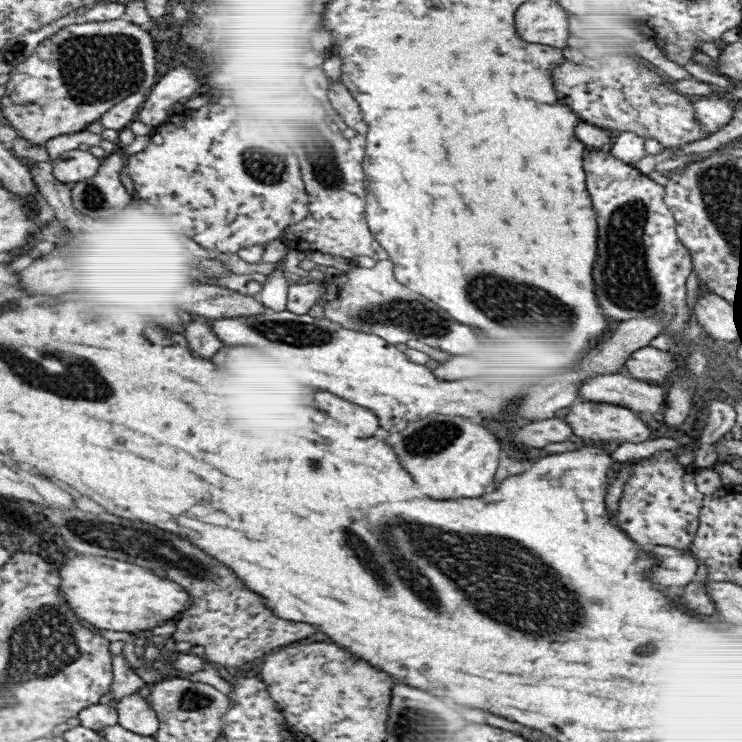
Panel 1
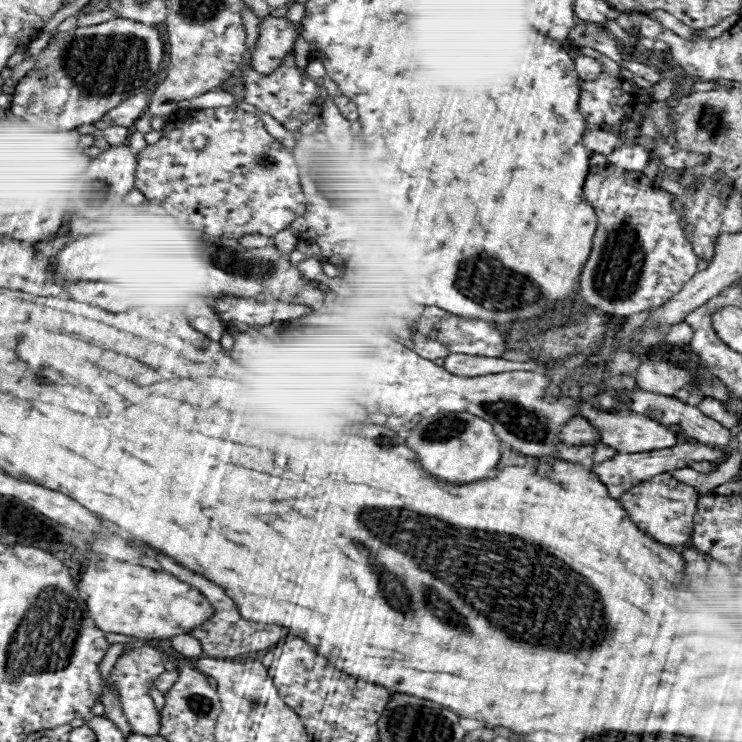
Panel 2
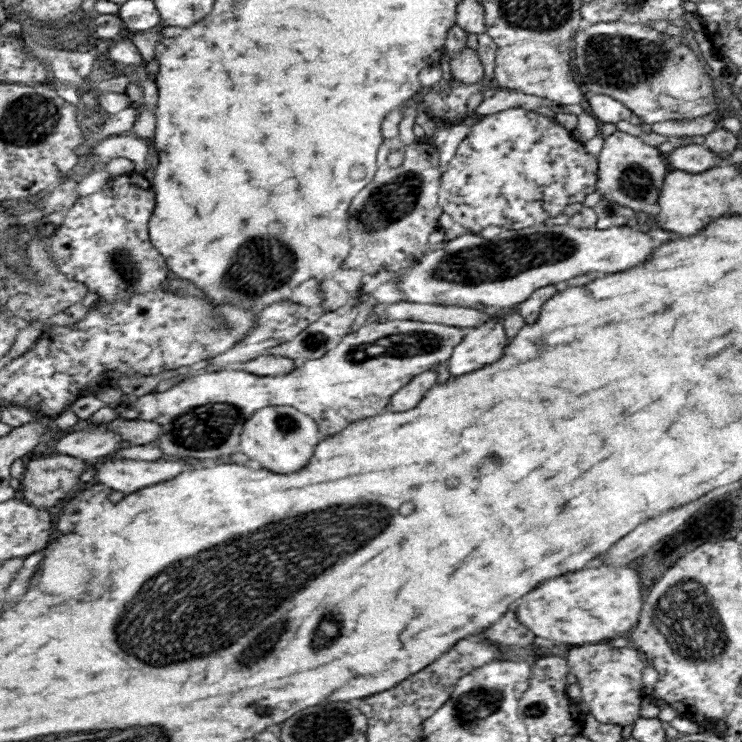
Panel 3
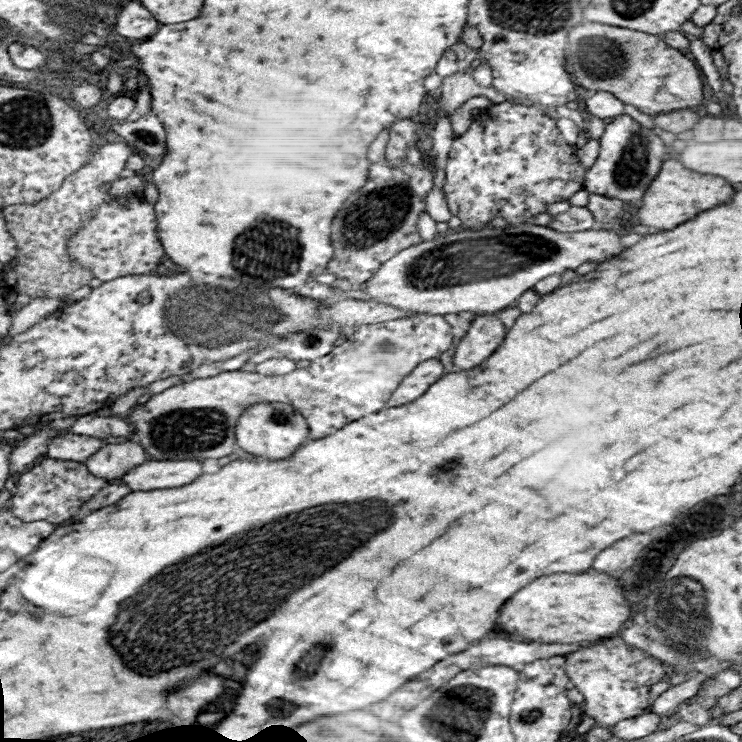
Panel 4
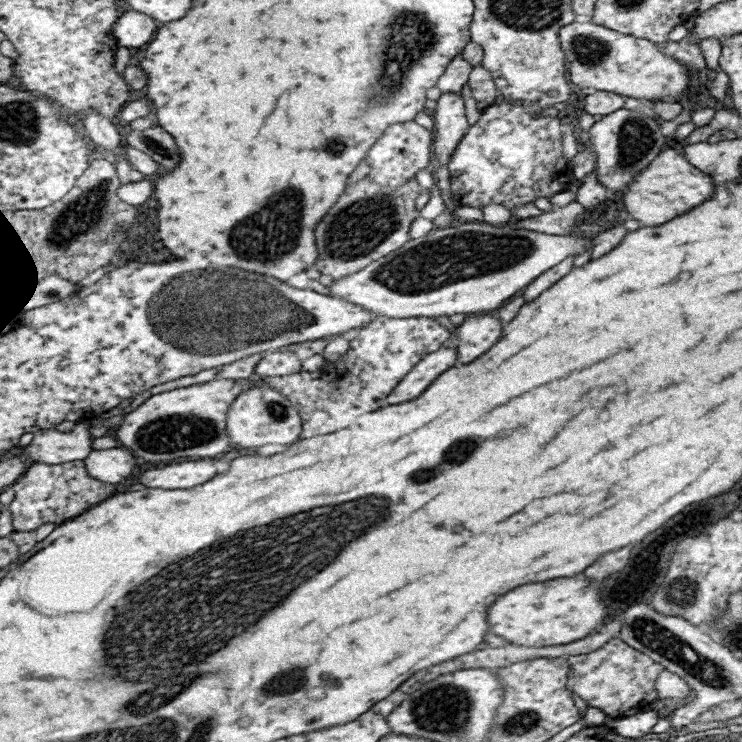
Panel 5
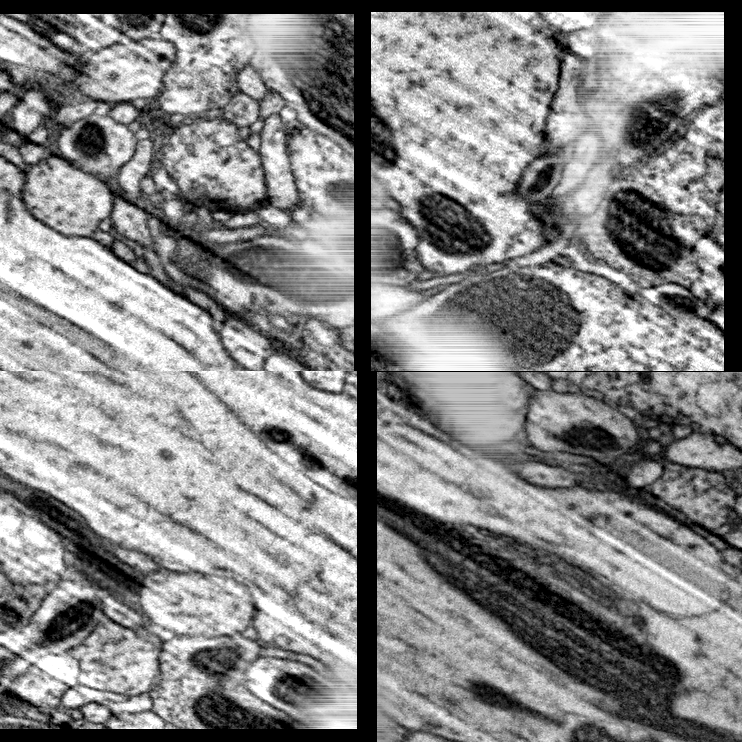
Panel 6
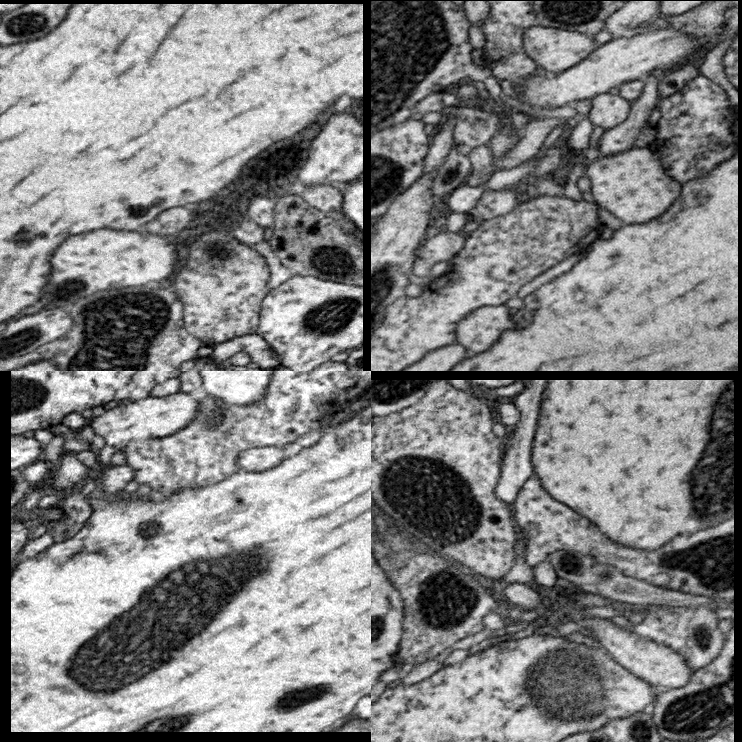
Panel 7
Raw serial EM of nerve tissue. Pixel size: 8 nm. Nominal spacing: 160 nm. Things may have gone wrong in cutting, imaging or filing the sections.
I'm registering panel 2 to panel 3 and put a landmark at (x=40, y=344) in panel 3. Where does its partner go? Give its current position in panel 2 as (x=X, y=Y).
(x=701, y=344)

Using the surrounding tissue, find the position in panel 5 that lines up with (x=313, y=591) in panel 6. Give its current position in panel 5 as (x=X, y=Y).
(x=414, y=604)

